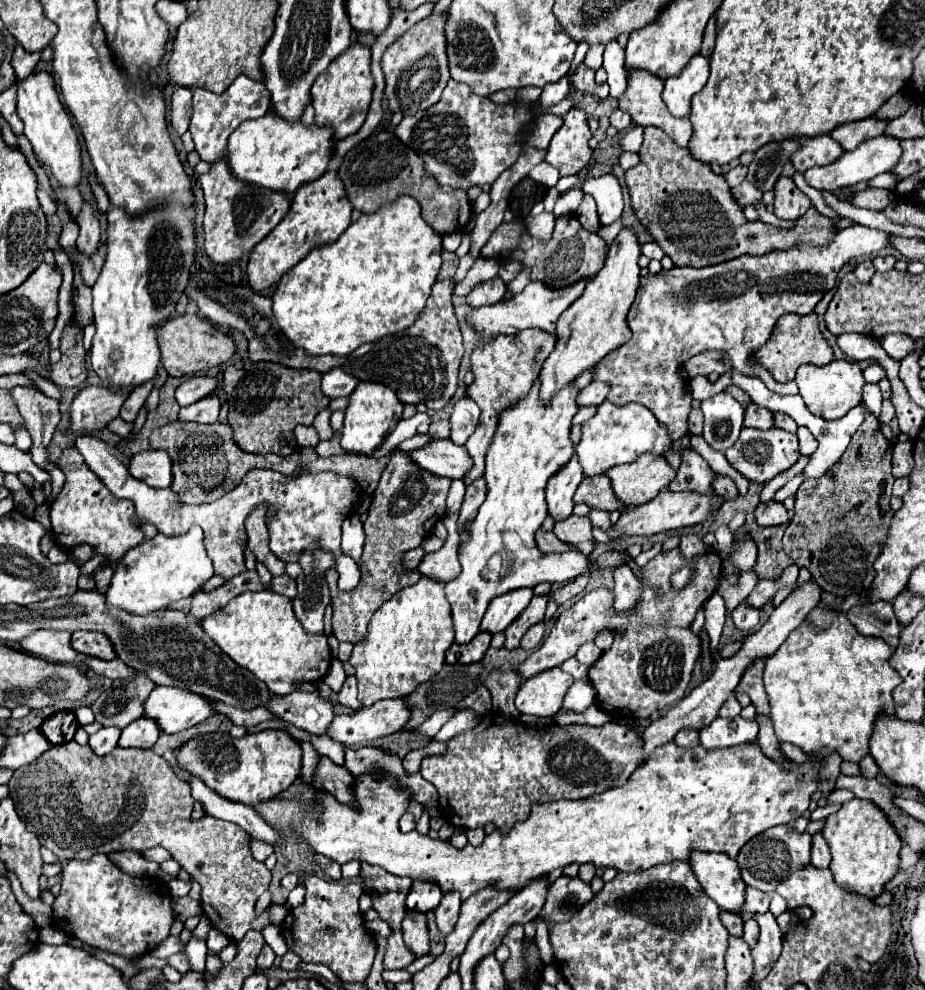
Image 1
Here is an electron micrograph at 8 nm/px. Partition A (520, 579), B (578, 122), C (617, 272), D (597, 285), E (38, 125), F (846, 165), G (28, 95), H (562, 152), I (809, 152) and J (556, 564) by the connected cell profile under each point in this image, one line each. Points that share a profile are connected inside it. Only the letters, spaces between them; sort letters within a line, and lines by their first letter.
A J
B H
C D
E G
F
I

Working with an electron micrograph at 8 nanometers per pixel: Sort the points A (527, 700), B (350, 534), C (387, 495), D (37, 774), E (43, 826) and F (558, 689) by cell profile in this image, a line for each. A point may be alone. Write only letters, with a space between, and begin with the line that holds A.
A F
B
C
D E

